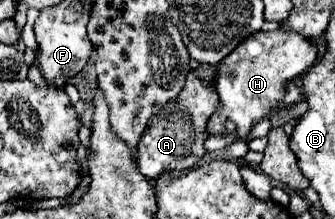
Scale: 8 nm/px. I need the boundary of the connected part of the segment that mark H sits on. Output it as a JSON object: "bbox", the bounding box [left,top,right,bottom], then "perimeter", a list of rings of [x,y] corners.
{"bbox":[209,29,319,141],"perimeter":[[[285,29],[277,31],[259,31],[253,37],[247,37],[237,45],[225,61],[219,63],[219,77],[217,77],[217,93],[219,93],[219,107],[217,113],[209,119],[209,135],[227,135],[225,129],[227,121],[235,123],[235,137],[239,141],[247,139],[253,125],[257,125],[265,115],[269,115],[279,101],[285,97],[285,85],[305,73],[309,65],[317,63],[319,59],[319,45],[317,41],[309,41],[309,37],[301,37],[301,33],[289,33]]]}

